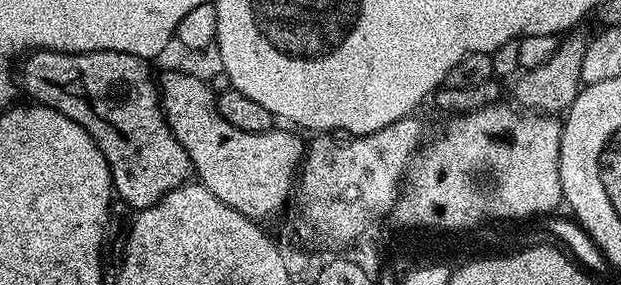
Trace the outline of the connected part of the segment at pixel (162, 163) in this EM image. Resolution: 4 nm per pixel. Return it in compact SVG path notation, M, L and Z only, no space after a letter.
M36 49L23 61L21 87L22 90L23 87L27 90L27 95L31 98L28 100L34 101L40 107L51 107L65 117L77 121L77 125L81 125L81 129L85 129L89 137L93 137L111 170L114 194L128 207L141 212L154 203L160 203L164 195L182 187L192 178L189 153L185 153L181 141L171 132L167 120L163 118L157 75L156 72L151 72L152 64L148 60L120 51L64 55L61 51Z

